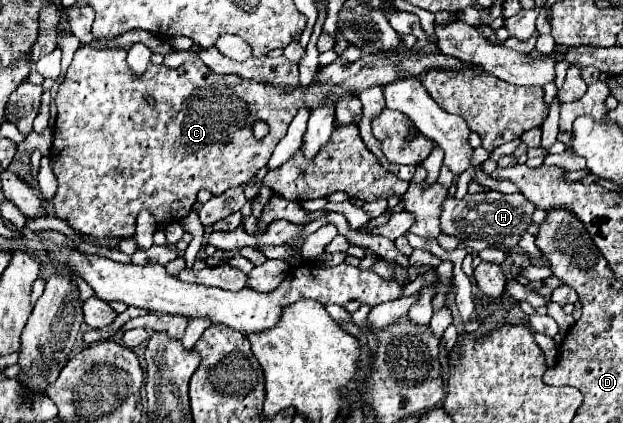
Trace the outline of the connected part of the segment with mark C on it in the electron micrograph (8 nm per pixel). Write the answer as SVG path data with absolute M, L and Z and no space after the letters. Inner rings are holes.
M80 46L68 66L66 80L56 94L58 118L50 150L52 170L58 180L58 190L52 198L54 212L76 232L92 238L134 236L136 216L140 210L150 210L156 222L180 222L192 210L198 190L206 188L218 196L232 186L246 184L262 166L266 166L302 104L314 108L314 104L330 100L338 102L342 92L362 92L372 86L382 86L386 80L394 80L394 72L398 72L398 68L402 68L402 72L410 72L410 76L418 76L418 72L426 72L430 68L468 66L470 64L462 64L462 60L442 54L418 58L410 56L410 52L402 52L398 60L386 60L386 56L364 56L352 64L336 60L334 64L320 68L320 84L312 84L306 92L302 88L296 88L294 92L278 92L276 88L266 88L266 84L242 80L240 76L214 74L202 64L202 60L186 62L178 70L150 64L148 72L136 78L128 70L126 50ZM146 96L154 96L154 104L148 104ZM254 120L264 120L268 124L270 132L264 140L254 140L250 132L250 124L254 124Z

